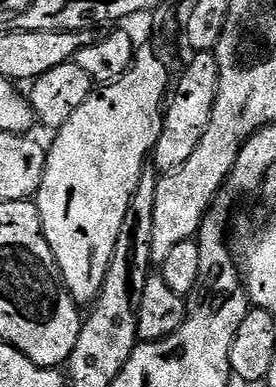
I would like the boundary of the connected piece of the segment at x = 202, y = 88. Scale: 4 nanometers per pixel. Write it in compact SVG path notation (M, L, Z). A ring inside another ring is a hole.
M201 51L190 56L187 68L174 80L173 88L165 103L163 116L163 131L157 137L153 152L153 167L160 176L171 175L193 154L197 144L209 125L209 117L213 115L213 105L217 101L217 85L219 70L217 57L210 51Z

